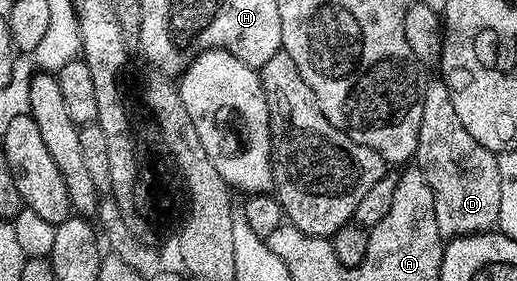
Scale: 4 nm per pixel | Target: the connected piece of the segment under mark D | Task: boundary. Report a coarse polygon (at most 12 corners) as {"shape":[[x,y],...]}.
{"shape":[[425,85],[417,167],[443,238],[489,232],[498,156]]}

